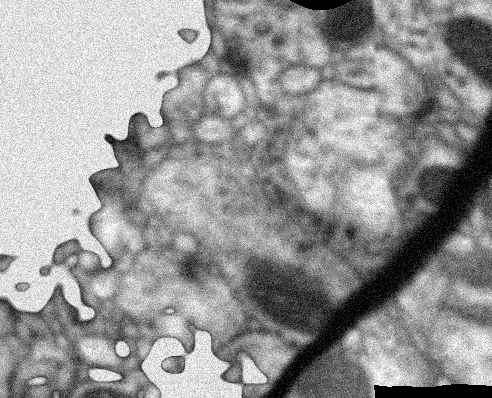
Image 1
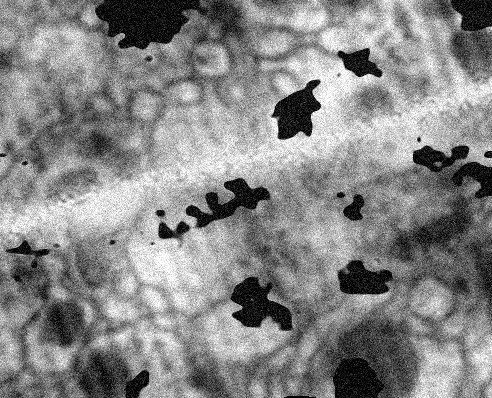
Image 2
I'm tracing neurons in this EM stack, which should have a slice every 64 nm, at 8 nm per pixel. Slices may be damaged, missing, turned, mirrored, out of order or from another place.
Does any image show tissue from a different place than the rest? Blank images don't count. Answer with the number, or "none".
none

